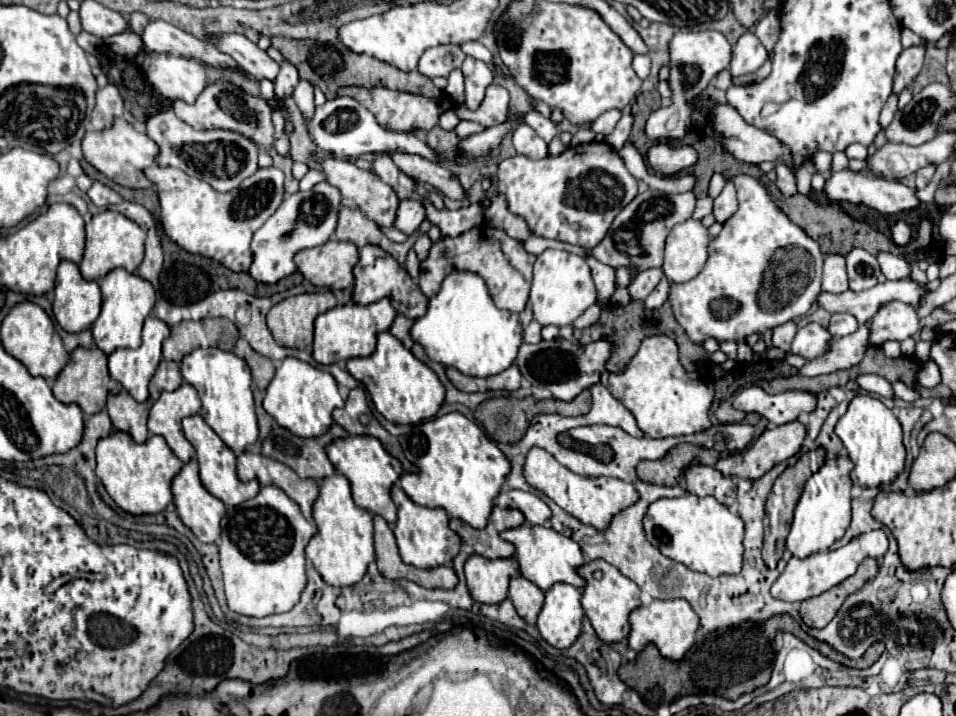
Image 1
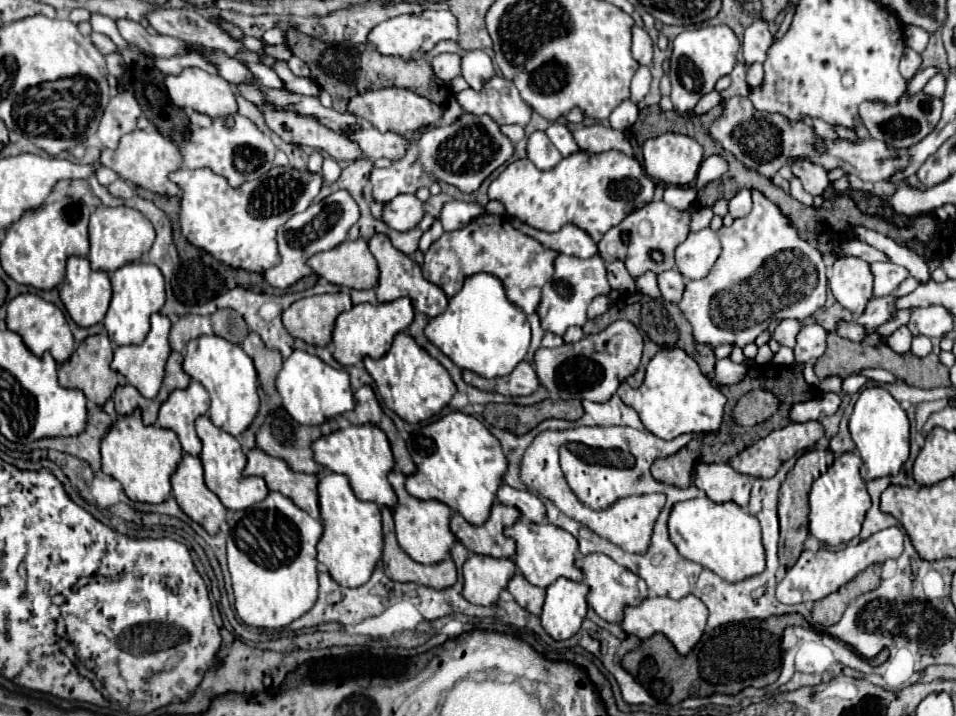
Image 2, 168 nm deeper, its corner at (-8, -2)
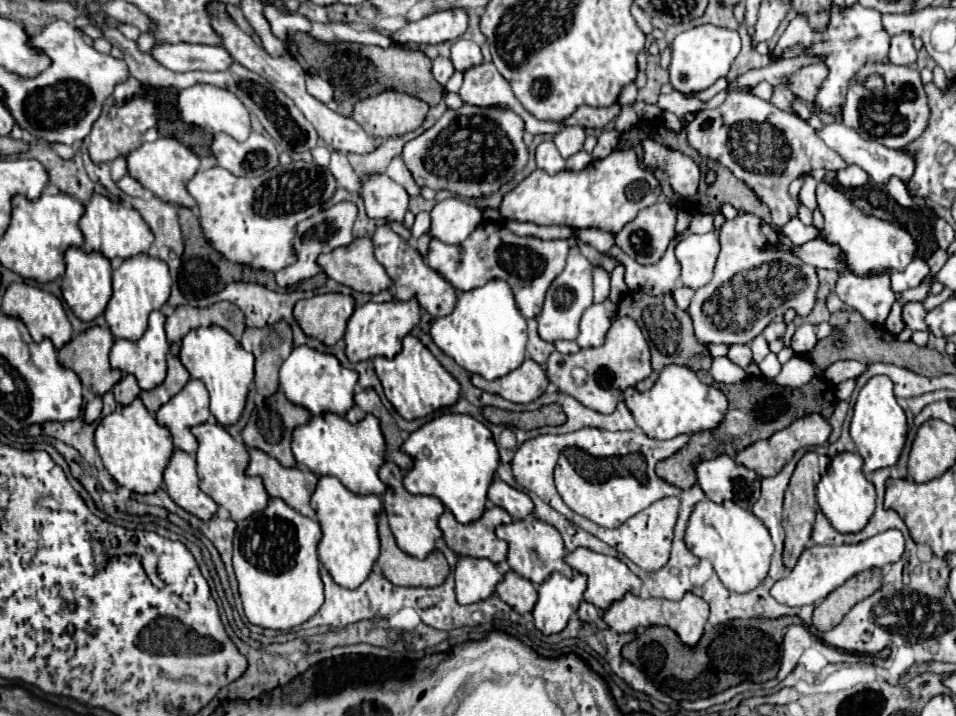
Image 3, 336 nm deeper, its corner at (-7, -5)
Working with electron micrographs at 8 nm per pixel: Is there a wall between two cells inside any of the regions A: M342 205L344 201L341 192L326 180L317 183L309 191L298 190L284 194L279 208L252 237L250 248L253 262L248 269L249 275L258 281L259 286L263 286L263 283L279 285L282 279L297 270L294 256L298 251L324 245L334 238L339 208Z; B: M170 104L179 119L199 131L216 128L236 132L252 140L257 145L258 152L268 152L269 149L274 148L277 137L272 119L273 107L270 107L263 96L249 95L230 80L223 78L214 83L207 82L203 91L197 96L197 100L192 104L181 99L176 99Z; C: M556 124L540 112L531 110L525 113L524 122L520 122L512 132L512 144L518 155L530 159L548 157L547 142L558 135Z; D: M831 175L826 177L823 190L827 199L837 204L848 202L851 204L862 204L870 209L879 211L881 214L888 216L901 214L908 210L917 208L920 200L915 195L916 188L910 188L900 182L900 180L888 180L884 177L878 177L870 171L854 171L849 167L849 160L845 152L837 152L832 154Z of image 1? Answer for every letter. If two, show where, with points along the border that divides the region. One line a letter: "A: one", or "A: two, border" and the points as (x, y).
A: one
B: one
C: two, border (524, 122), (535, 131), (546, 142)
D: one

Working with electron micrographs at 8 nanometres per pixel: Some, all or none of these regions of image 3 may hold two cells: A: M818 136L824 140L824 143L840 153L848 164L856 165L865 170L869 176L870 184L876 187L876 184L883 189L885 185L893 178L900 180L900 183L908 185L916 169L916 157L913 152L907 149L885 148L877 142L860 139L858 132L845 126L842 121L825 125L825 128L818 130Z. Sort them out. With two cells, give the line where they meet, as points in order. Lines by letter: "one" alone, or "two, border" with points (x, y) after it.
A: one

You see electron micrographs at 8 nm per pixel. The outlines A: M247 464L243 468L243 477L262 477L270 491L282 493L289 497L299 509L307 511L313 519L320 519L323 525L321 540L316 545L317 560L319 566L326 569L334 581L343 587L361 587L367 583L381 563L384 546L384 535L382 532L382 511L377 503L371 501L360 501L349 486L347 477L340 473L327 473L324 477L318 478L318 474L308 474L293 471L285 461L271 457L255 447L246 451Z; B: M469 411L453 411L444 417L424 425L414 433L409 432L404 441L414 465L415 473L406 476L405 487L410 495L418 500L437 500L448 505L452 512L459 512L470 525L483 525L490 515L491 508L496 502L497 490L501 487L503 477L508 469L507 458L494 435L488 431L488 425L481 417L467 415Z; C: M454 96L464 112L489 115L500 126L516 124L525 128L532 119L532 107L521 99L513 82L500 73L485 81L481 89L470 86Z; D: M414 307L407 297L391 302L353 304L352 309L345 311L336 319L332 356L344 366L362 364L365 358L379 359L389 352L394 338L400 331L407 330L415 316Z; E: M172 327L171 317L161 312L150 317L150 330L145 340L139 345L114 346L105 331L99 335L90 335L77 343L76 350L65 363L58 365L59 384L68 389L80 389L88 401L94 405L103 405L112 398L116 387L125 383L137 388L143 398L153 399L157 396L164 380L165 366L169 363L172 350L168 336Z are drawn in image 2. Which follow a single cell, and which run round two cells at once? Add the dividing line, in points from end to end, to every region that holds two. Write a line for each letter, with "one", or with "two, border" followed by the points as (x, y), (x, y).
A: two, border (319, 478), (317, 493), (320, 518)
B: one
C: one
D: one
E: two, border (115, 347), (110, 365), (123, 377), (125, 382)

